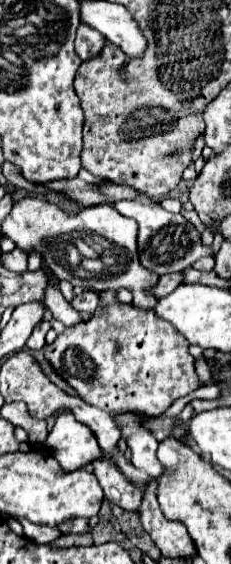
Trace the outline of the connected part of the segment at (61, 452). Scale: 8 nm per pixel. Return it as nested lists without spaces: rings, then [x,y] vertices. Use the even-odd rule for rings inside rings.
[[[70,411],[58,415],[56,425],[46,439],[46,447],[66,471],[80,469],[100,455],[100,445],[94,433],[84,423],[76,421]]]

